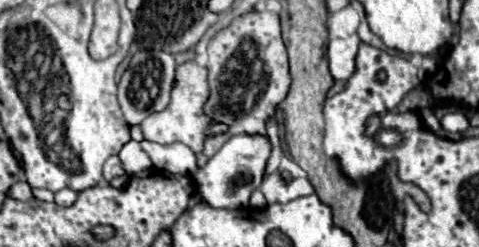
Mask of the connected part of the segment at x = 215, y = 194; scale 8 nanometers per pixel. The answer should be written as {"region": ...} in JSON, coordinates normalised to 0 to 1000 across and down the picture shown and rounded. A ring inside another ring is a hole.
{"region":[[[497,538],[484,547],[468,595],[443,636],[443,652],[422,676],[405,741],[413,773],[422,781],[426,814],[438,822],[443,838],[468,838],[468,846],[509,846],[518,838],[518,806],[530,765],[543,757],[551,700],[555,700],[555,660],[568,619],[568,579],[555,547],[518,547],[518,538]]]}

